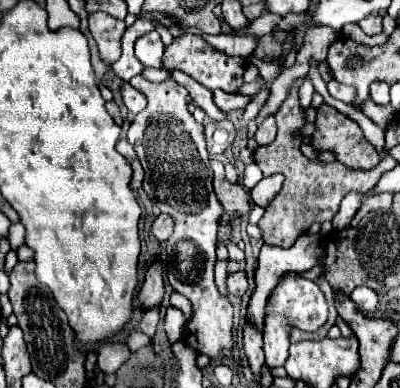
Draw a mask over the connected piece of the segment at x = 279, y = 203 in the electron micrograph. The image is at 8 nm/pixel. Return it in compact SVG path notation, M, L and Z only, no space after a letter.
M296 80L292 92L288 94L288 100L276 112L276 124L278 124L276 140L266 146L260 146L254 152L254 162L260 166L264 176L272 176L272 174L284 176L284 184L282 184L280 192L268 202L266 212L258 222L258 228L262 230L264 244L280 246L280 248L290 248L300 234L308 232L308 226L312 222L322 224L326 220L332 220L334 214L330 214L330 212L334 208L338 212L338 206L340 206L342 198L346 196L346 192L368 192L370 188L374 188L374 184L382 176L382 168L378 168L378 166L368 172L346 170L340 164L324 164L324 162L308 160L300 152L302 138L292 136L294 130L298 130L306 124L304 122L304 108L298 104L298 86L300 84L302 84L302 80Z

